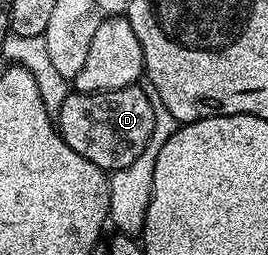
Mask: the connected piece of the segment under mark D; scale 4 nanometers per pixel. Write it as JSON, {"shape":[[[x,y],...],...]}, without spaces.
{"shape":[[[132,84],[120,90],[100,90],[95,93],[89,91],[71,91],[67,97],[61,98],[62,106],[56,112],[56,128],[58,134],[76,151],[76,155],[84,155],[88,163],[96,163],[96,167],[113,171],[120,167],[128,167],[132,159],[136,159],[148,147],[152,139],[154,126],[154,112],[152,103],[148,99],[145,88],[141,84]]]}

